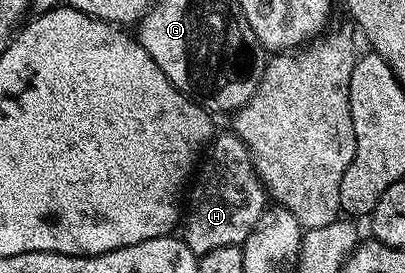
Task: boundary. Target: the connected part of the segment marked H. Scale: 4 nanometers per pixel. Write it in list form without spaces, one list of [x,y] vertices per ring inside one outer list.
[[[233,132],[221,134],[209,143],[201,159],[198,179],[196,174],[193,179],[194,187],[192,182],[188,190],[184,221],[180,226],[182,241],[199,256],[212,252],[212,248],[241,246],[252,232],[256,220],[260,220],[260,216],[268,208],[266,187],[258,179],[244,140],[240,140],[240,136]]]

